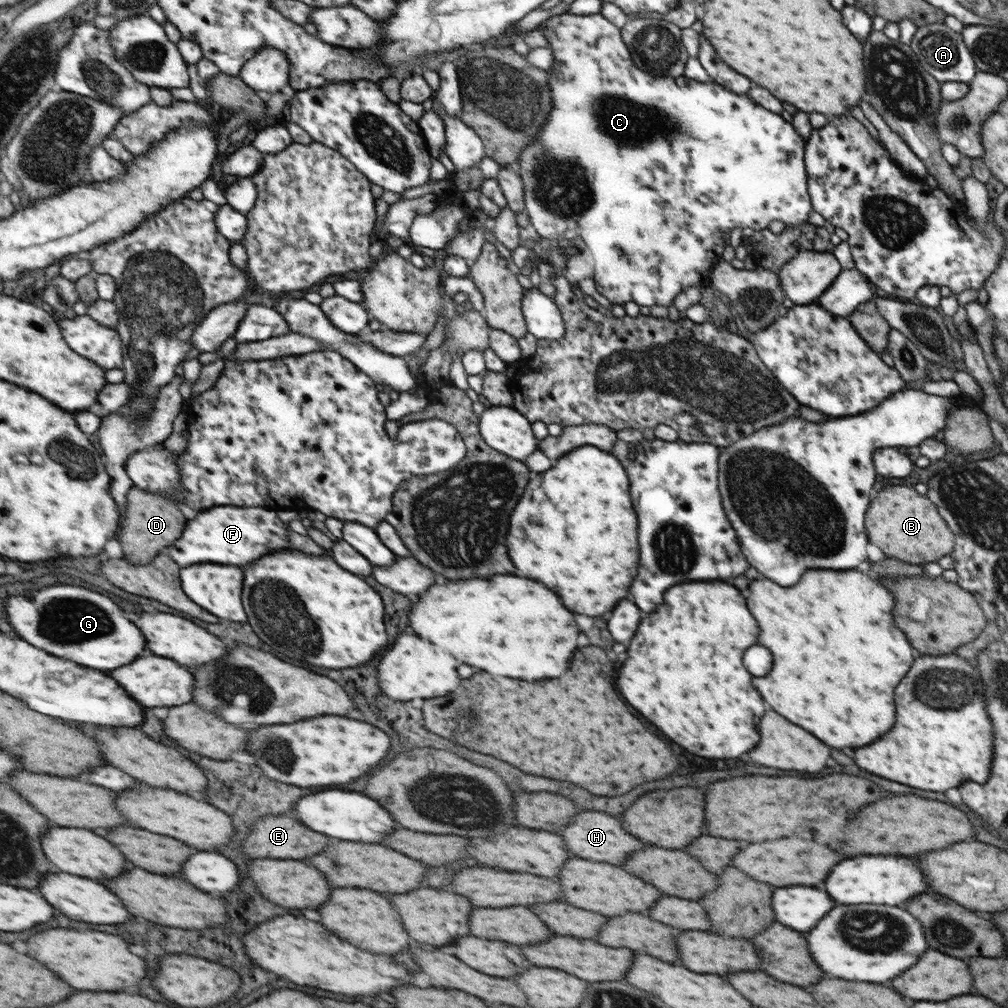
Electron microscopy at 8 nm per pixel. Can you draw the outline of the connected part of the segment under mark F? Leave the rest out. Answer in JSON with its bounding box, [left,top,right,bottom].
[169,507,291,568]

